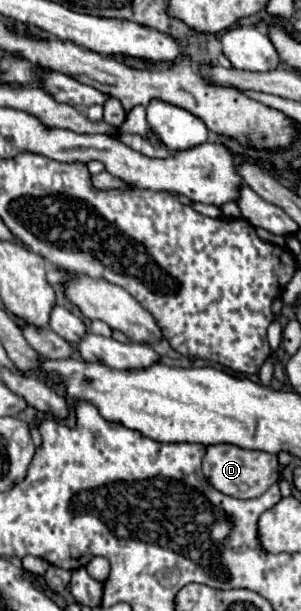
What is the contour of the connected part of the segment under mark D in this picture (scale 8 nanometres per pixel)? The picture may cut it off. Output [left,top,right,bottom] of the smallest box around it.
[202,445,280,499]

